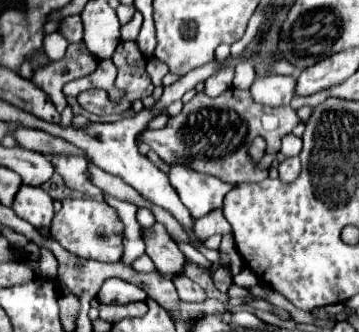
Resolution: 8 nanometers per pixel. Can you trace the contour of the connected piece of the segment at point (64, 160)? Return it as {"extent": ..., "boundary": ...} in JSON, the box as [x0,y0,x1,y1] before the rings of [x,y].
{"extent":[51,155,103,199],"boundary":[[[55,155],[51,157],[53,169],[65,179],[67,187],[81,191],[89,197],[95,199],[103,199],[103,191],[99,187],[95,187],[87,177],[85,177],[85,169],[87,169],[87,159],[85,157],[75,157],[75,155]]]}

